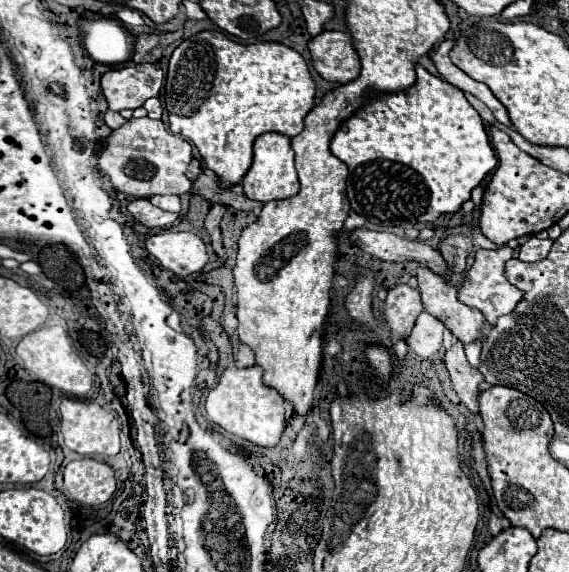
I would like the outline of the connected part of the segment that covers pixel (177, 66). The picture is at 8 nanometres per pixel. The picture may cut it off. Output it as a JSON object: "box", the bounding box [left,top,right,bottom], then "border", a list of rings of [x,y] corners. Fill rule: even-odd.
{"box":[164,30,316,188],"border":[[[206,30],[184,40],[174,50],[164,90],[164,106],[168,110],[170,130],[192,142],[204,160],[202,168],[212,170],[222,188],[230,188],[240,184],[250,170],[254,156],[252,146],[260,134],[278,132],[294,138],[304,128],[304,116],[314,106],[316,86],[308,72],[308,64],[296,50],[276,42],[240,44],[230,40],[220,30]]]}

